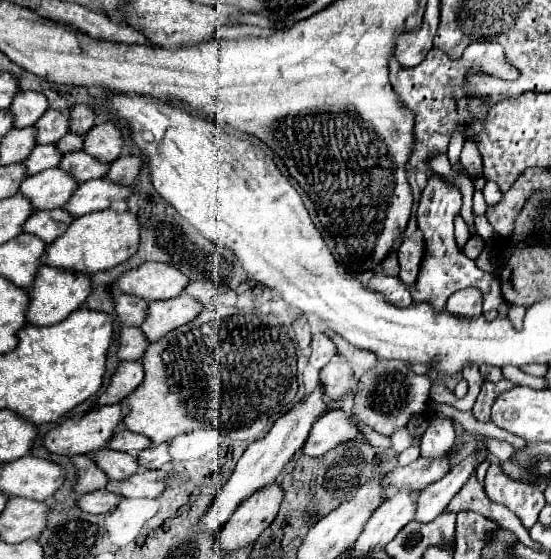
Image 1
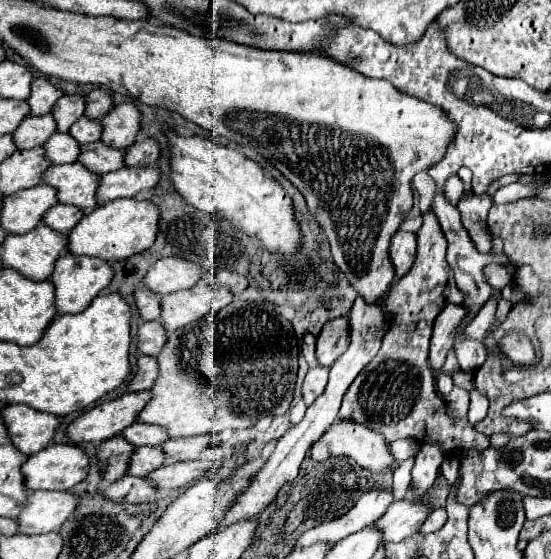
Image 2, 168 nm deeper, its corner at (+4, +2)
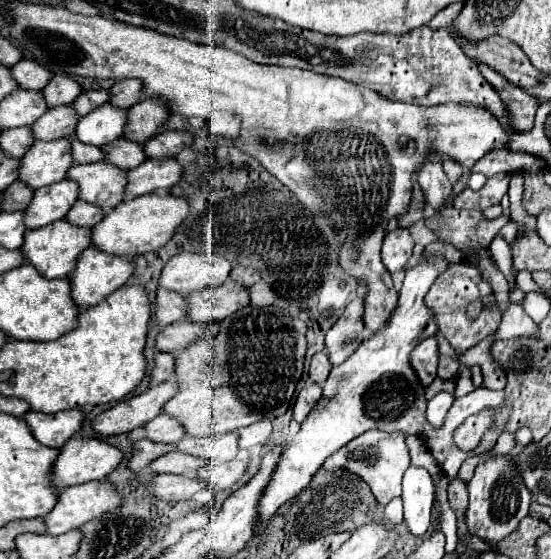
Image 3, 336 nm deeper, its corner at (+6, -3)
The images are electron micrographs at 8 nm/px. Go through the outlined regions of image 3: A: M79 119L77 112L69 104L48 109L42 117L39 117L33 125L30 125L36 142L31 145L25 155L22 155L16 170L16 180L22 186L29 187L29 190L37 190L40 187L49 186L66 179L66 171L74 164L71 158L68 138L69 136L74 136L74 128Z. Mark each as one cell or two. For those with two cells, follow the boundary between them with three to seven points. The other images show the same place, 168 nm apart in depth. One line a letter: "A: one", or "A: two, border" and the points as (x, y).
A: two, border (67, 138), (63, 136), (53, 140), (36, 141)

